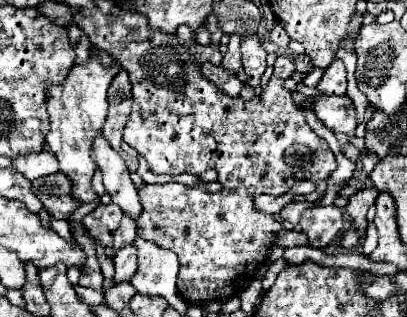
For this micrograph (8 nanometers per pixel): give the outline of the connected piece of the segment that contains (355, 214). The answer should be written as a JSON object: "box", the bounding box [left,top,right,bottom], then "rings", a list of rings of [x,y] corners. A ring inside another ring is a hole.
{"box":[344,187,378,237],"rings":[[[362,187],[356,195],[350,197],[350,203],[344,207],[344,211],[350,215],[350,219],[358,225],[358,233],[362,237],[366,235],[366,227],[368,227],[366,213],[376,203],[376,197],[378,197],[376,187]]]}

